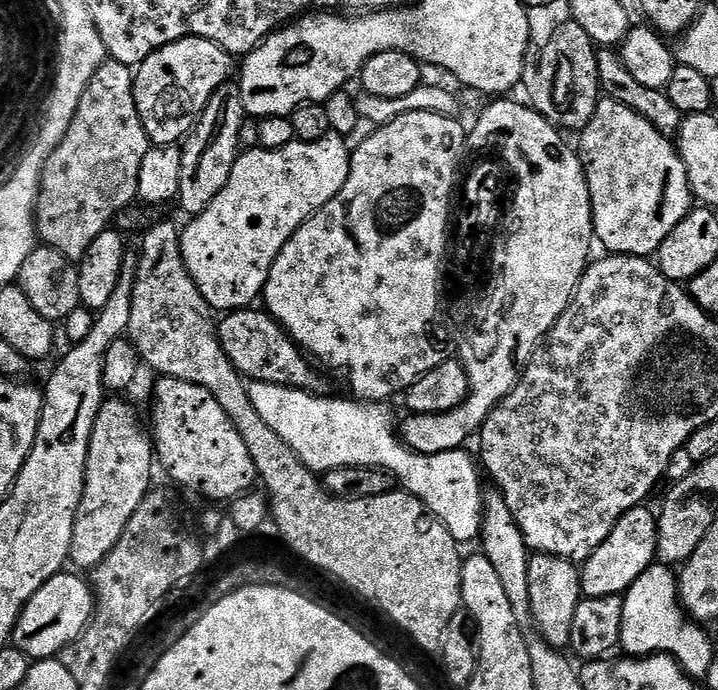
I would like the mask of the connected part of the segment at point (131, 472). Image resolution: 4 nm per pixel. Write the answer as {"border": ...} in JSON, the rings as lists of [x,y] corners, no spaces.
{"border":[[[105,399],[88,447],[86,470],[84,471],[84,493],[74,518],[71,563],[80,568],[97,568],[114,550],[126,522],[147,498],[152,484],[154,468],[154,444],[145,432],[136,425],[136,412],[120,400]]]}

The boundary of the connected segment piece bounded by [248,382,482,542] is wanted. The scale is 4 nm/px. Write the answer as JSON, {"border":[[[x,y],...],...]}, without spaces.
{"border":[[[252,382],[248,384],[248,393],[250,394],[250,402],[254,402],[254,410],[258,410],[258,414],[261,418],[266,421],[266,426],[270,426],[270,430],[274,430],[274,434],[278,434],[278,438],[282,438],[282,442],[286,442],[286,446],[290,446],[290,450],[294,450],[294,454],[298,457],[302,463],[305,464],[308,468],[312,469],[313,472],[317,474],[323,474],[325,472],[329,472],[330,470],[334,470],[335,468],[341,468],[342,466],[358,466],[359,468],[383,468],[385,470],[393,470],[392,468],[401,468],[400,472],[400,480],[402,483],[403,491],[409,492],[410,495],[416,496],[420,499],[421,502],[424,503],[428,507],[428,511],[432,513],[433,516],[437,516],[440,520],[444,522],[444,525],[452,531],[452,537],[456,539],[457,542],[465,542],[464,540],[472,540],[475,541],[480,534],[480,522],[482,519],[482,487],[480,488],[480,476],[482,477],[481,469],[478,467],[477,461],[475,459],[472,460],[467,456],[467,451],[457,450],[455,452],[443,452],[442,454],[434,454],[433,456],[420,456],[417,452],[412,451],[411,448],[404,447],[403,443],[398,439],[397,433],[394,431],[394,424],[392,428],[392,420],[388,417],[388,407],[389,405],[384,402],[361,402],[355,398],[347,398],[348,400],[327,400],[324,397],[324,394],[313,394],[310,392],[304,391],[302,388],[287,388],[286,386],[278,386],[277,384],[271,384],[270,382]]]}

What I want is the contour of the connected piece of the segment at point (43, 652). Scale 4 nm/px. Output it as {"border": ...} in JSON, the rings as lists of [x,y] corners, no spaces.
{"border":[[[68,570],[61,571],[60,575],[50,578],[30,602],[26,602],[12,631],[11,647],[22,650],[32,662],[59,657],[67,644],[74,643],[84,633],[93,611],[94,597],[89,581],[71,576]]]}

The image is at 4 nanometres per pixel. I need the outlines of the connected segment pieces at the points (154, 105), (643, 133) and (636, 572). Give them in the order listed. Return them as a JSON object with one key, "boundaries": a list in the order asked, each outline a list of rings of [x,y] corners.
{"boundaries":[[[[188,35],[181,40],[175,40],[173,44],[167,44],[156,49],[154,54],[150,54],[150,58],[146,58],[138,65],[132,81],[134,102],[138,106],[142,126],[153,145],[179,145],[193,131],[212,95],[229,83],[228,75],[232,72],[232,60],[233,57],[224,49],[219,48],[213,40],[203,40],[201,36]]],[[[607,98],[601,99],[594,118],[589,124],[584,125],[579,133],[578,139],[578,155],[580,161],[584,164],[584,177],[588,183],[590,190],[590,202],[592,203],[592,226],[594,229],[595,239],[612,254],[621,256],[642,256],[645,258],[651,257],[662,246],[662,242],[670,234],[670,230],[674,230],[674,226],[678,226],[678,222],[682,222],[682,218],[686,218],[686,214],[691,212],[694,207],[694,197],[692,187],[688,185],[688,175],[686,174],[686,166],[682,162],[677,145],[673,143],[669,137],[658,134],[658,130],[654,130],[654,126],[650,126],[650,122],[646,122],[646,118],[642,118],[638,114],[634,114],[634,110],[630,110],[626,106],[622,106],[618,102]]],[[[648,506],[631,508],[618,518],[614,530],[590,554],[588,560],[583,561],[580,573],[580,591],[585,597],[589,596],[618,596],[627,592],[635,580],[646,569],[651,568],[656,555],[656,522],[658,516]]]]}

